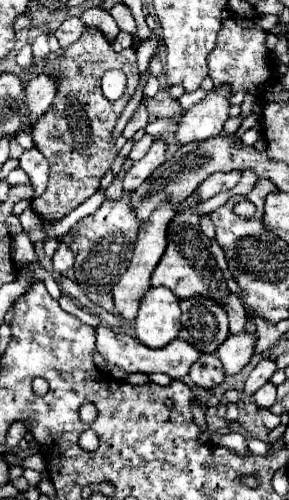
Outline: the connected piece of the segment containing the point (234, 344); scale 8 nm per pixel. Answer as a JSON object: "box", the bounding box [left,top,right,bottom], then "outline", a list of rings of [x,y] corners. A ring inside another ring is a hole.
{"box":[218,332,256,374],"outline":[[[240,332],[234,336],[228,336],[226,342],[218,348],[218,358],[224,364],[226,374],[238,374],[254,356],[254,346],[256,346],[256,334],[250,332]]]}

